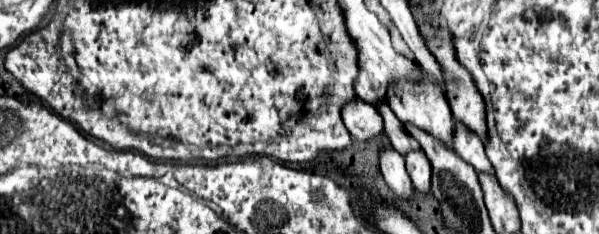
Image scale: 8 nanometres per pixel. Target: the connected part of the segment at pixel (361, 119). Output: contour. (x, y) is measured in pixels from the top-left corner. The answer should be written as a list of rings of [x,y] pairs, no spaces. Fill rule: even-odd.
[[[360,98],[354,102],[348,102],[342,108],[342,120],[352,134],[354,140],[358,142],[368,142],[376,140],[384,134],[384,122],[374,106],[368,106]]]

